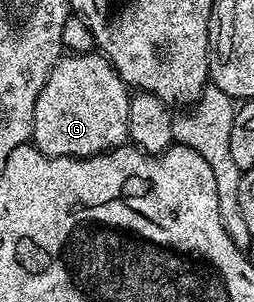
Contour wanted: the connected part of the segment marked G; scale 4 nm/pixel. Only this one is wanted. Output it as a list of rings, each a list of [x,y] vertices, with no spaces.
[[[70,54],[57,59],[53,70],[43,84],[43,92],[39,92],[39,100],[35,100],[35,120],[33,121],[32,145],[52,158],[90,158],[96,154],[105,154],[116,150],[129,142],[127,132],[127,112],[129,111],[130,87],[117,73],[113,65],[106,60],[104,54]]]

